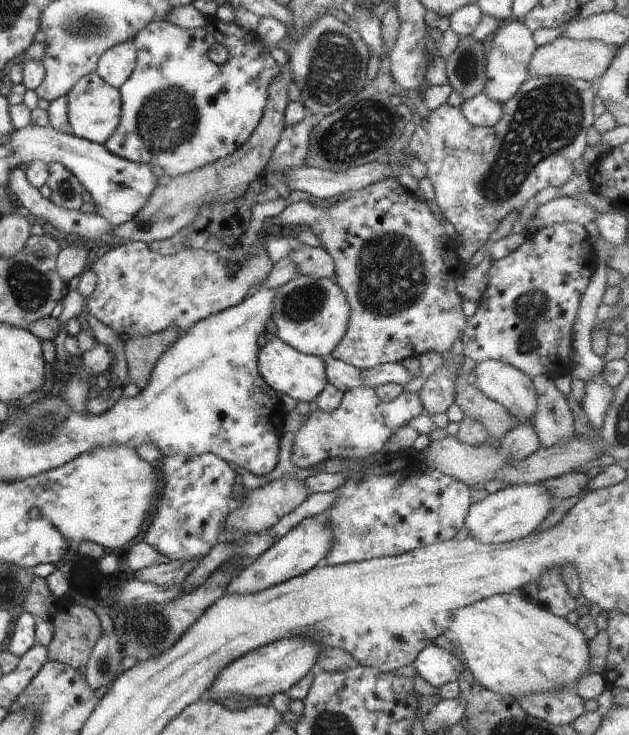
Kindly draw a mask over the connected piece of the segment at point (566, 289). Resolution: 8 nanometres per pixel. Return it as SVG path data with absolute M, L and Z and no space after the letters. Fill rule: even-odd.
M564 221L562 224L553 224L552 226L529 232L524 240L524 244L521 244L518 248L511 251L507 256L504 256L504 258L491 261L490 268L488 269L488 286L486 286L486 290L484 290L482 296L479 298L476 313L468 317L466 330L464 330L464 336L461 338L462 352L464 352L463 356L472 358L474 362L482 362L490 359L499 360L500 362L505 362L517 368L520 372L523 372L526 376L531 378L544 375L554 380L560 376L570 375L572 372L572 328L574 328L574 322L576 322L582 294L586 290L590 278L592 278L592 262L597 264L597 259L598 255L594 241L589 236L585 227L575 222Z

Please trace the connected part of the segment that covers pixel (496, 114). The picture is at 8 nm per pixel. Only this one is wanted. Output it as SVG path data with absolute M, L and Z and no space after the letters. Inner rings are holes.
M483 92L460 105L464 118L474 126L491 127L502 118L503 105Z

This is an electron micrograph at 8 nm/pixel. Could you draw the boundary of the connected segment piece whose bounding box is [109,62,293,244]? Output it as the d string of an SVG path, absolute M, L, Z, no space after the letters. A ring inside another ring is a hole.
M286 62L284 66L280 67L280 76L270 84L264 114L246 144L237 148L236 152L232 152L230 156L208 164L200 170L171 178L166 185L158 184L154 192L150 194L146 206L139 210L136 216L112 230L112 234L109 235L112 240L116 240L116 242L121 240L124 244L132 241L142 241L146 244L158 242L174 236L182 228L186 228L190 222L194 222L194 218L198 216L198 209L202 206L230 202L234 198L244 196L248 186L264 174L266 163L270 160L272 151L284 130L284 114L289 103L288 90L292 82L290 62ZM114 238L118 238L118 240Z

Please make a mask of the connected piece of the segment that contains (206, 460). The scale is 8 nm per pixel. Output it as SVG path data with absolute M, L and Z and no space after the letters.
M204 453L189 457L184 454L162 457L163 476L166 480L156 515L143 541L170 560L198 562L219 543L226 529L226 518L232 509L232 492L238 474L228 462Z

